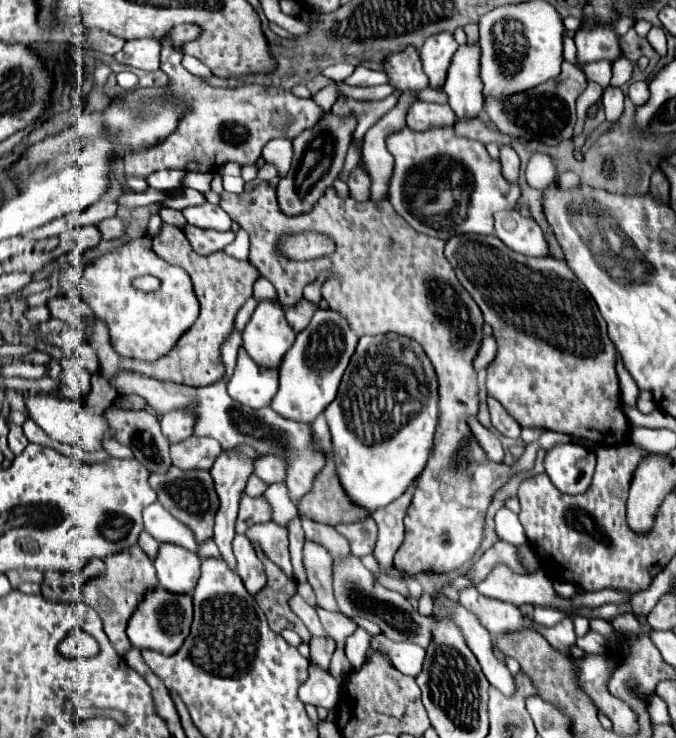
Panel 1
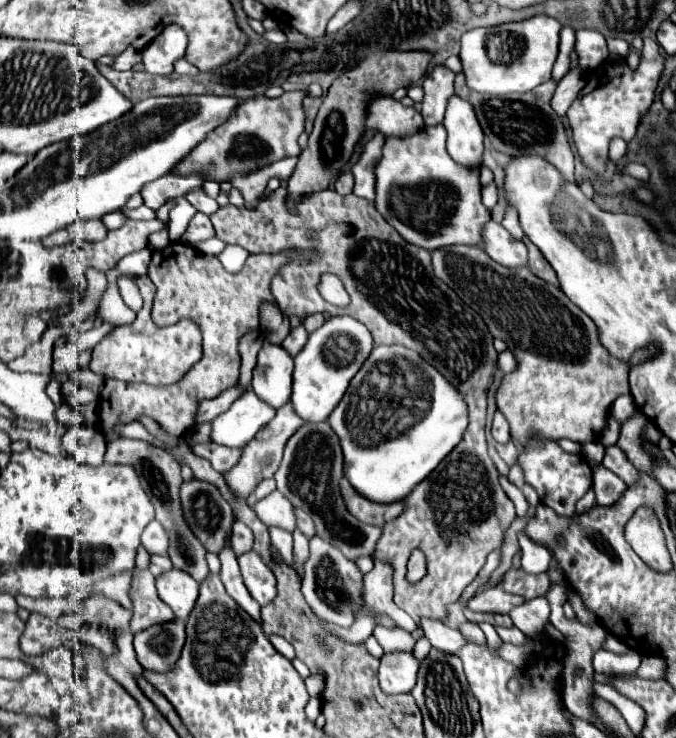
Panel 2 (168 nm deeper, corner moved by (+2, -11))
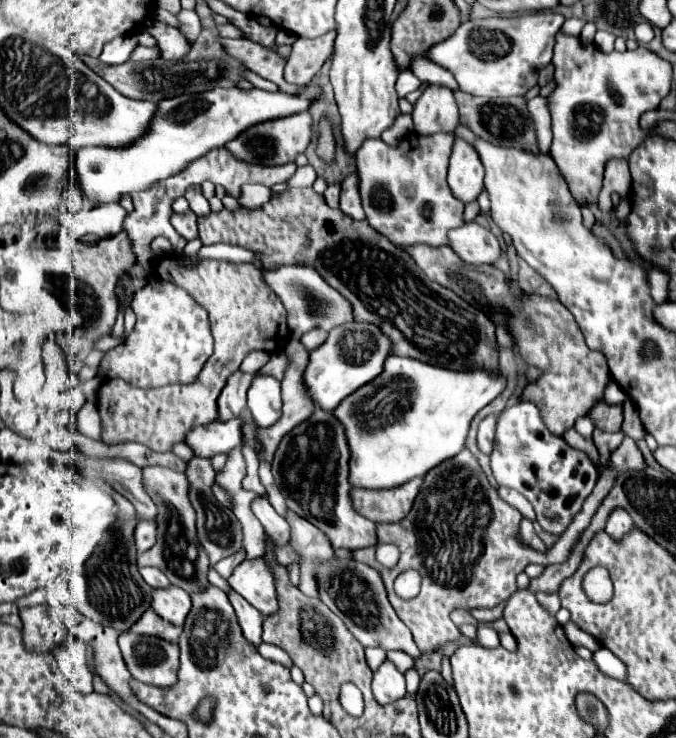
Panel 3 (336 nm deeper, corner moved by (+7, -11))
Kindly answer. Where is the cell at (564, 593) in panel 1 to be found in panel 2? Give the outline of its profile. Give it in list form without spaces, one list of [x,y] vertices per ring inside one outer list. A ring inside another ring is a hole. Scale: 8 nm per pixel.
[[[545,597],[525,601],[525,605],[515,607],[509,615],[515,627],[521,629],[525,635],[541,635],[549,621],[549,603]]]

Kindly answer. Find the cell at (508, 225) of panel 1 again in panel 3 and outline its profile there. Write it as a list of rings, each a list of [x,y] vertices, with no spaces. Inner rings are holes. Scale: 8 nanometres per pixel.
[[[476,221],[450,231],[450,247],[470,265],[492,265],[504,253],[498,237]]]

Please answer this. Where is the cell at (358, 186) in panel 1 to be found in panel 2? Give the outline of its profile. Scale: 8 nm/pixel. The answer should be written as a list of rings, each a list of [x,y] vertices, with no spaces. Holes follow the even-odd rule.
[[[351,171],[339,175],[337,185],[335,185],[335,191],[337,191],[339,195],[349,195],[349,193],[353,191],[353,175],[351,175]]]

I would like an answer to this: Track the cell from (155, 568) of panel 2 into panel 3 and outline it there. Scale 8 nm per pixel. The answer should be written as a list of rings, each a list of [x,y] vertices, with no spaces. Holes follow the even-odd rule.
[[[142,567],[140,573],[144,575],[144,581],[150,585],[150,587],[168,587],[170,581],[166,579],[166,575],[156,569],[156,567]]]

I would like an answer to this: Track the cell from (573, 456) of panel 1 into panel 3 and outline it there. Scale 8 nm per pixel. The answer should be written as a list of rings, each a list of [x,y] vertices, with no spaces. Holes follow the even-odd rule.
[[[518,403],[500,413],[494,451],[490,457],[498,485],[522,493],[532,503],[542,529],[552,535],[562,535],[566,531],[598,481],[598,473],[586,453],[570,447],[562,437],[554,437],[544,427],[534,403]],[[544,469],[550,469],[550,475],[544,475]]]

